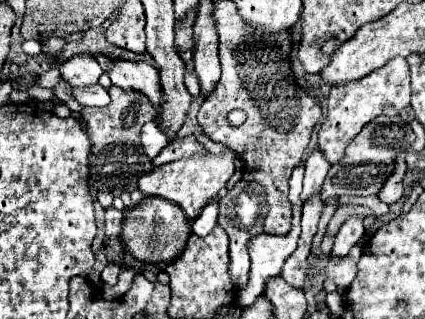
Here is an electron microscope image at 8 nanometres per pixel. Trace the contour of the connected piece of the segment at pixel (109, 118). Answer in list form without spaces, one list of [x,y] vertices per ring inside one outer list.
[[[57,85],[55,97],[65,103],[71,111],[79,113],[79,117],[85,121],[85,131],[91,139],[91,155],[89,155],[89,177],[93,181],[93,187],[97,191],[109,191],[113,195],[121,195],[123,191],[135,191],[137,181],[141,175],[153,169],[149,157],[143,153],[141,141],[139,141],[139,131],[147,121],[155,121],[157,113],[151,101],[143,97],[143,93],[135,89],[119,89],[111,87],[111,103],[105,107],[83,107],[75,99],[69,99],[69,87]]]

